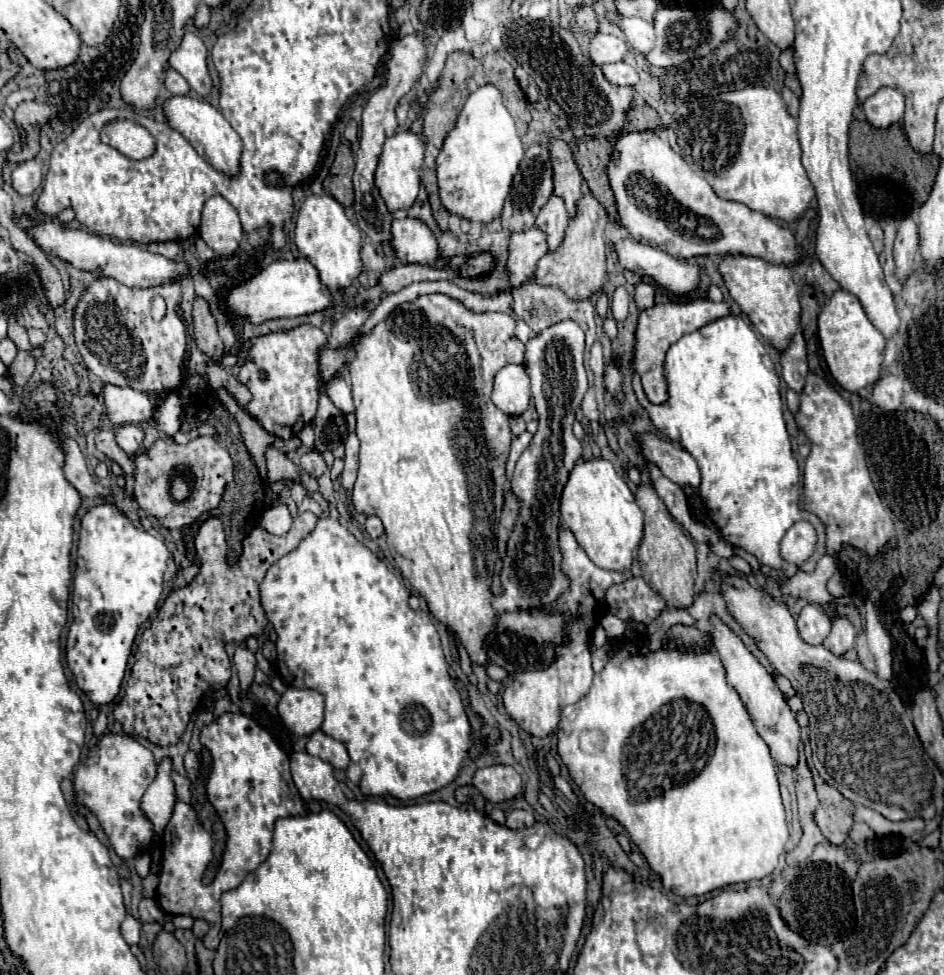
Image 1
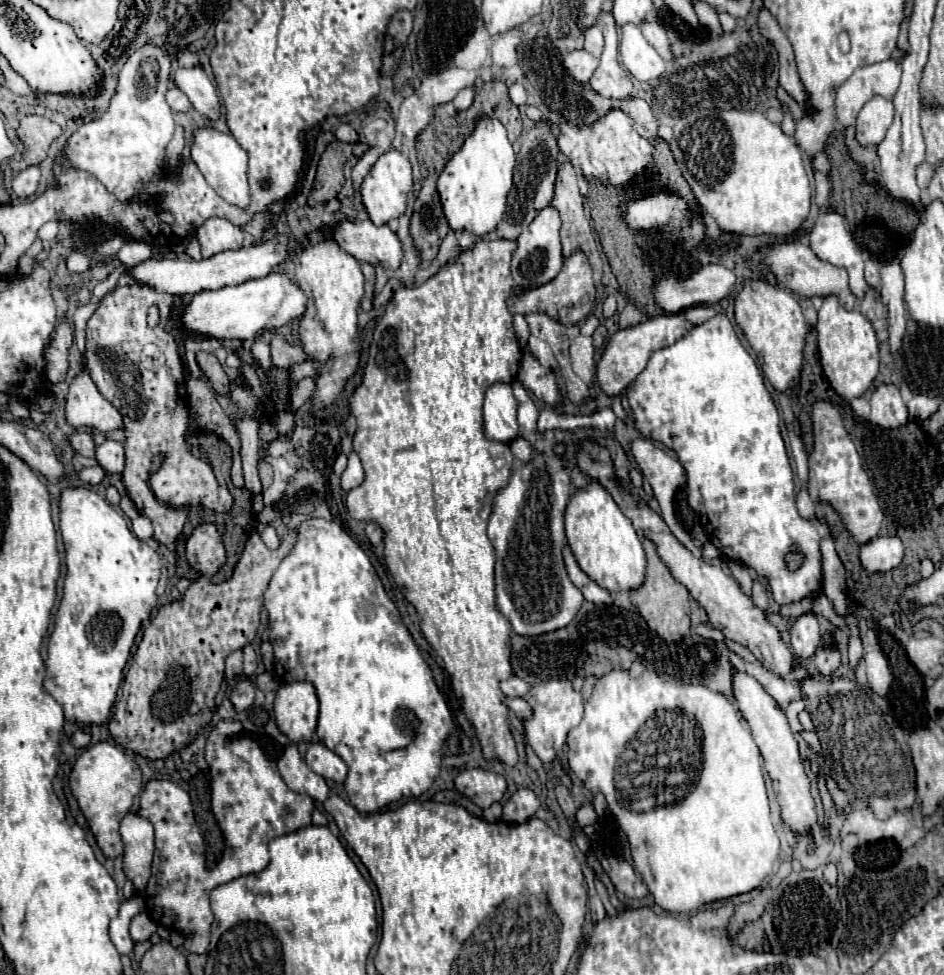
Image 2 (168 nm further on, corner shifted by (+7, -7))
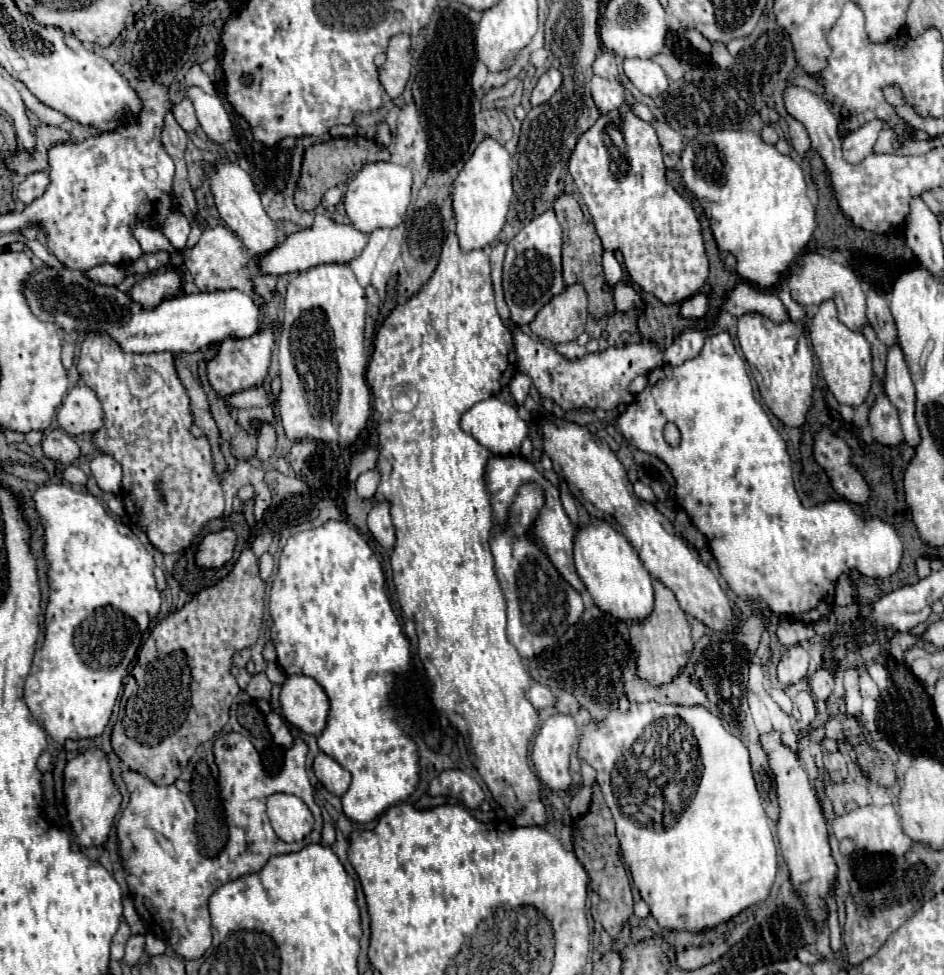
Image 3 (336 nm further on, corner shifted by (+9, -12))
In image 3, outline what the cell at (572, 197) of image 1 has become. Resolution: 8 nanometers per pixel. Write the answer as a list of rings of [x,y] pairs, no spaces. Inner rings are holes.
[[[562,194],[554,202],[554,212],[556,212],[556,218],[558,218],[562,230],[564,230],[564,248],[562,248],[564,284],[566,286],[572,286],[572,284],[582,284],[584,286],[584,290],[588,294],[588,312],[594,320],[610,316],[614,312],[614,302],[612,302],[610,288],[604,280],[604,270],[602,270],[602,252],[604,252],[604,248],[602,248],[602,242],[596,234],[594,224],[584,218],[578,202],[570,194]]]

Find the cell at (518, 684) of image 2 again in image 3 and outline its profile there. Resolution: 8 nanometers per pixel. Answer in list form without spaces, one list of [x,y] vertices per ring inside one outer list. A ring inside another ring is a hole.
[[[534,684],[528,690],[526,696],[536,708],[546,708],[546,706],[554,706],[556,704],[556,692],[552,688],[548,688],[548,686],[542,686],[542,684]]]

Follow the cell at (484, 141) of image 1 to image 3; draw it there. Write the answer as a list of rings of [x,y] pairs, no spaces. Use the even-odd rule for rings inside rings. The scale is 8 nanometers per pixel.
[[[486,138],[478,144],[472,158],[464,164],[462,172],[454,182],[452,204],[456,214],[456,234],[460,238],[460,248],[464,252],[472,252],[478,248],[486,248],[498,240],[502,226],[506,224],[506,216],[512,200],[512,156],[508,150],[492,138]]]

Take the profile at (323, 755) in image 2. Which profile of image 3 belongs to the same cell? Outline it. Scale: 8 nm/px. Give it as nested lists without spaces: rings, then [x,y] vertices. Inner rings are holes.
[[[320,752],[316,758],[314,758],[314,774],[316,774],[316,778],[324,784],[324,788],[328,790],[328,792],[332,792],[334,796],[342,796],[346,790],[348,790],[348,786],[350,786],[350,780],[352,780],[352,776],[350,776],[350,772],[348,770],[344,770],[334,758],[330,758],[330,756],[326,756],[324,752]]]

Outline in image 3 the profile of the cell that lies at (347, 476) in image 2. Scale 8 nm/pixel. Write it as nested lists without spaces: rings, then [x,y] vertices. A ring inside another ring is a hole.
[[[368,470],[368,472],[360,474],[358,480],[356,480],[358,496],[360,496],[360,498],[372,498],[372,496],[376,494],[378,482],[380,482],[380,474],[378,474],[378,470]]]

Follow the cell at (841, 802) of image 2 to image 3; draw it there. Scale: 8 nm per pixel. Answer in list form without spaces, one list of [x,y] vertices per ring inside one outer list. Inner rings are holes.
[[[824,752],[824,768],[828,770],[828,776],[830,776],[834,782],[846,778],[846,774],[848,774],[846,758],[844,758],[840,752],[836,752],[836,754]]]

